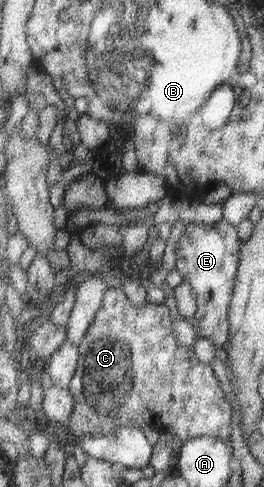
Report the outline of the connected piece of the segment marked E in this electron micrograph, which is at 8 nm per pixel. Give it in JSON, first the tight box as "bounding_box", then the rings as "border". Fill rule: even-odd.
{"bounding_box":[176,220,240,346],"border":[[[220,220],[215,224],[188,225],[176,243],[176,269],[182,281],[189,283],[197,295],[197,312],[192,322],[199,337],[225,346],[230,337],[229,311],[239,273],[240,239],[236,225]]]}

